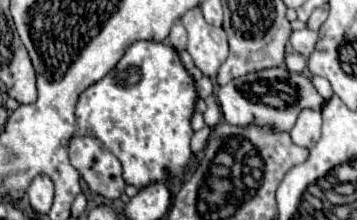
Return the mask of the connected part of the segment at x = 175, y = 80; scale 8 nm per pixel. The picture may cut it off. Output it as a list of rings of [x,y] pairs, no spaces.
[[[136,41],[102,81],[80,95],[76,135],[98,137],[122,163],[126,185],[142,189],[184,173],[192,157],[190,119],[196,101],[196,81],[184,69],[176,49],[158,41]]]

